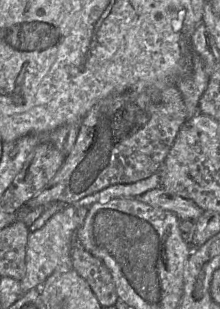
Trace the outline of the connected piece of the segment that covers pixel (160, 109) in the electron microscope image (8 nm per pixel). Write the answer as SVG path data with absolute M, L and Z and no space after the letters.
M176 84L163 90L124 92L104 98L94 105L81 121L75 144L62 167L53 179L25 204L26 208L33 210L57 202L72 204L109 186L131 184L158 173L186 120L186 105Z

